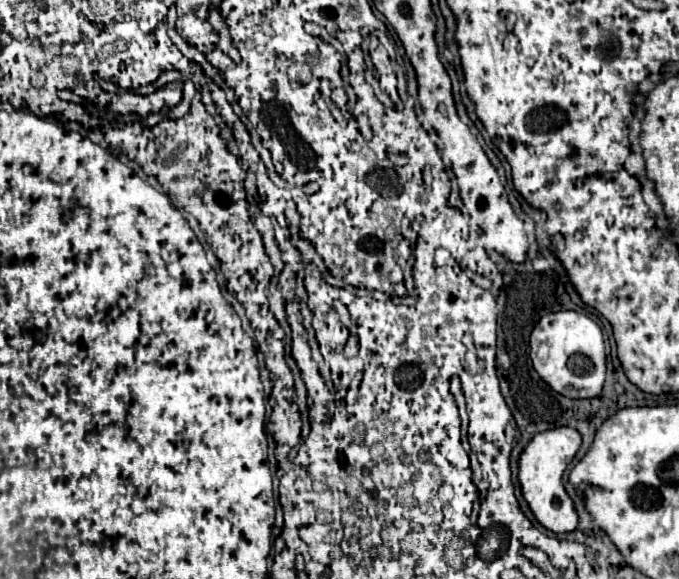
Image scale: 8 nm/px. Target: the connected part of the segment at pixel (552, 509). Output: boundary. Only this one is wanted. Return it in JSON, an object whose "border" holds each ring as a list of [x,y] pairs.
{"border":[[[560,426],[560,428],[536,434],[526,444],[526,448],[522,450],[522,454],[518,458],[518,482],[522,488],[522,498],[526,500],[534,518],[554,534],[572,532],[578,524],[574,504],[562,486],[562,474],[564,474],[566,466],[572,462],[572,458],[576,456],[580,442],[582,442],[582,438],[574,428]]]}

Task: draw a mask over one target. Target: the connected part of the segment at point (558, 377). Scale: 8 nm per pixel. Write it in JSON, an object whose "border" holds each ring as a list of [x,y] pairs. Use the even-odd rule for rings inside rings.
{"border":[[[562,310],[542,316],[530,334],[530,360],[540,378],[566,398],[594,398],[602,390],[606,374],[602,330],[580,312]]]}

